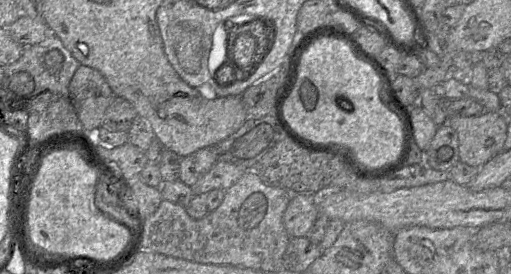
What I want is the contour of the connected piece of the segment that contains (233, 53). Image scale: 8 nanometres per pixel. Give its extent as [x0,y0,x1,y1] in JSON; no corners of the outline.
[216,21,275,79]

